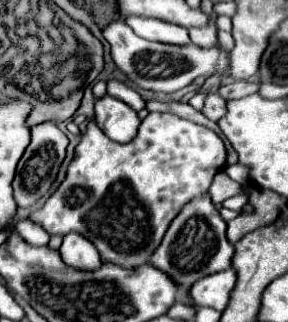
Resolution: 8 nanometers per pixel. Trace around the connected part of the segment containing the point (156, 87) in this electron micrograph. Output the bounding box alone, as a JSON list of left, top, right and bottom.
[103,20,229,94]

